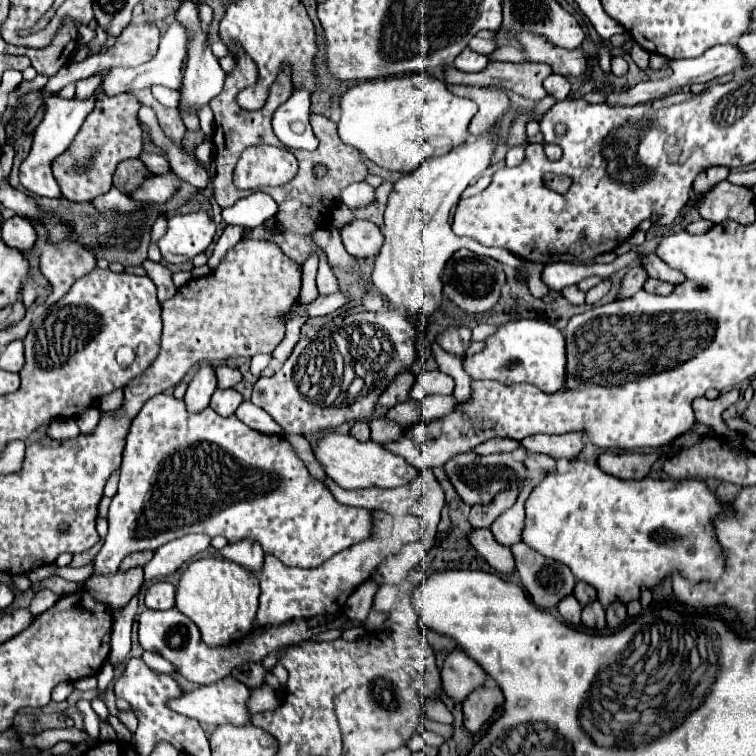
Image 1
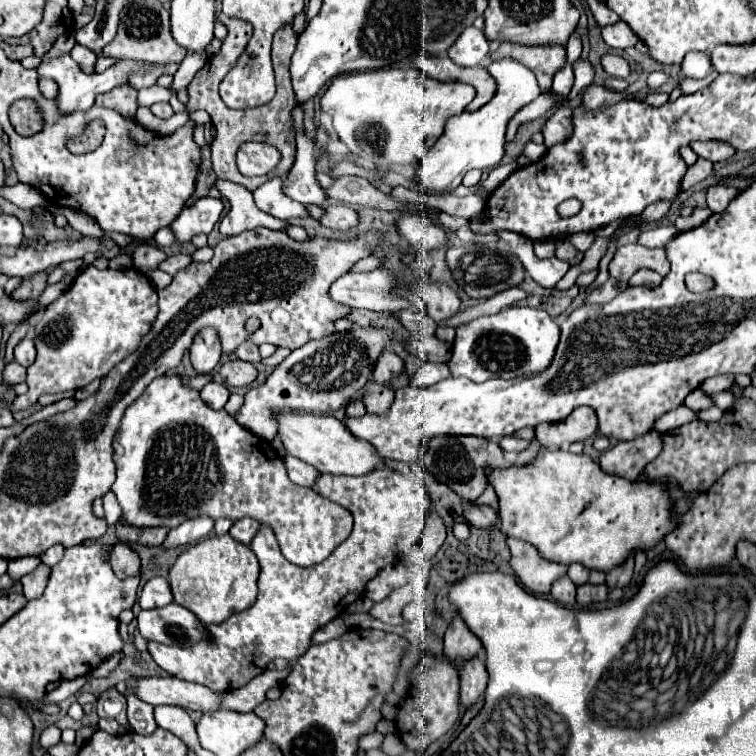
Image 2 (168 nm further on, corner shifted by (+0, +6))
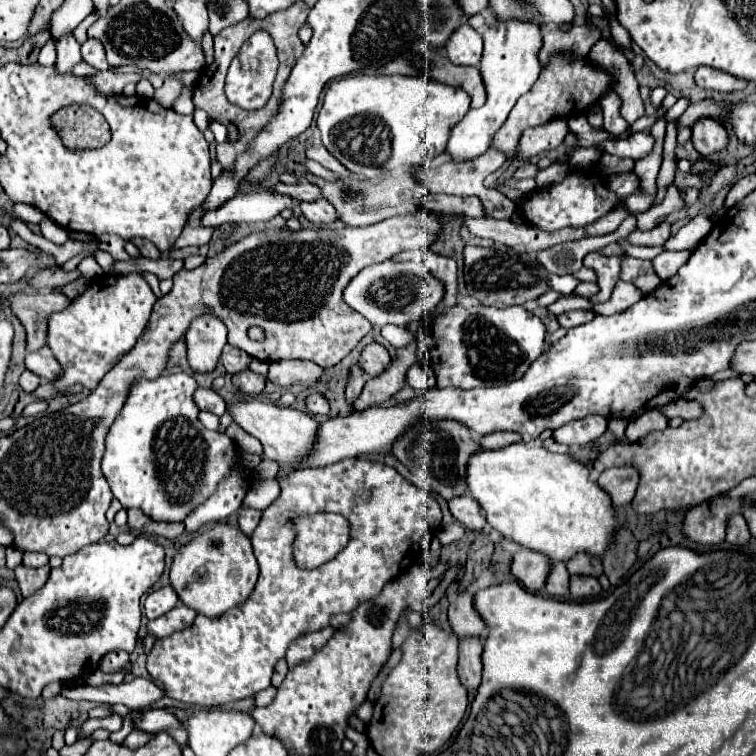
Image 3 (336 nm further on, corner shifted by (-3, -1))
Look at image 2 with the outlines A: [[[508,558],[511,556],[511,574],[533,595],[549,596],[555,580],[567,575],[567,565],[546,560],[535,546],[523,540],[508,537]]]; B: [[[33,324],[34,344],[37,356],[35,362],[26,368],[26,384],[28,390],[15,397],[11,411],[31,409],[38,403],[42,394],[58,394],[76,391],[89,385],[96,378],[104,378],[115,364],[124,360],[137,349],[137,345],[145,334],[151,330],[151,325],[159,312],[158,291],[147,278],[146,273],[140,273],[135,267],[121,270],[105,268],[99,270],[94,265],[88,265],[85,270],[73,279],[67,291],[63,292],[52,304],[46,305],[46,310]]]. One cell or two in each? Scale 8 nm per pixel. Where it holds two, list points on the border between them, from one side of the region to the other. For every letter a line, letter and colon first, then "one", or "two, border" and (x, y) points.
A: one
B: one

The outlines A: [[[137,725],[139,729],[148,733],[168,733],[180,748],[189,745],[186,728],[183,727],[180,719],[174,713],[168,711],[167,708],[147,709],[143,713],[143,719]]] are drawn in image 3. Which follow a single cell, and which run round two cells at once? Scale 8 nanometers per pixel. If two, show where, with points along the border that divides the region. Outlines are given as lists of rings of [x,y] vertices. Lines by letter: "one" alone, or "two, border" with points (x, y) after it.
A: one

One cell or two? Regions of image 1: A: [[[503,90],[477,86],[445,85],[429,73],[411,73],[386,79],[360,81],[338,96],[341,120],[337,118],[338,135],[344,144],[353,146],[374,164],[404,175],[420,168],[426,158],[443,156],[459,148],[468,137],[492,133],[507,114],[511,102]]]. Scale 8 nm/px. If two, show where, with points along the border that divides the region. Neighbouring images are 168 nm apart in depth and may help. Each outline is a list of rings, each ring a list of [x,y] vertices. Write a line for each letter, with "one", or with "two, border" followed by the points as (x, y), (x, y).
A: two, border (448, 85), (447, 88), (452, 93), (466, 97), (477, 107), (468, 124), (471, 135)

